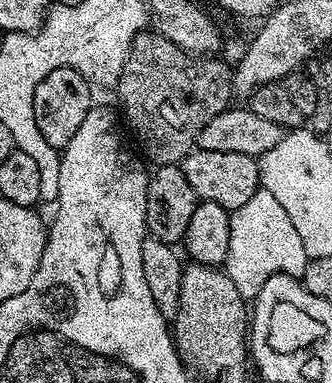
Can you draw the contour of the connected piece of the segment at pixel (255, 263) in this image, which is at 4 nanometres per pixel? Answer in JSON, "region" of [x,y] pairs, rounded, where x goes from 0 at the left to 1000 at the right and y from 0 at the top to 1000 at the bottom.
{"region":[[[777,493],[756,525],[720,535],[696,554],[696,640],[672,705],[708,734],[708,755],[741,786],[774,778],[780,755],[819,718],[880,718],[904,723],[931,689],[931,671],[916,658],[910,621],[877,587],[877,572],[852,546],[825,504]]]}

